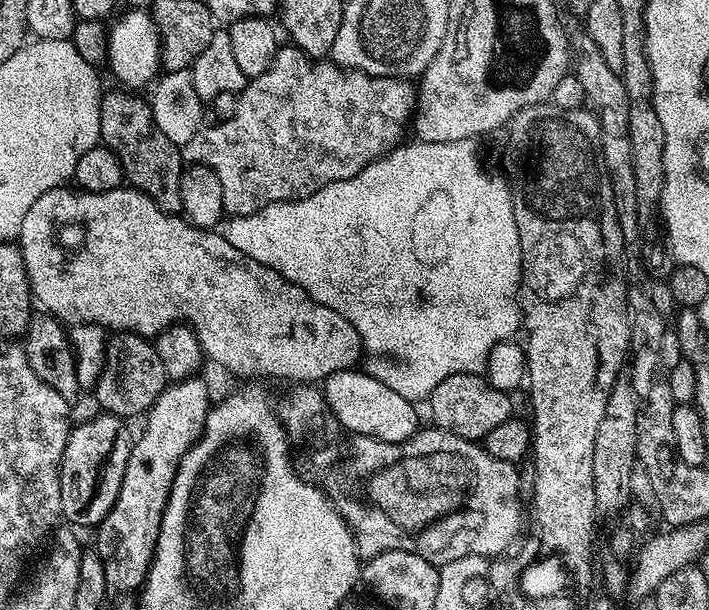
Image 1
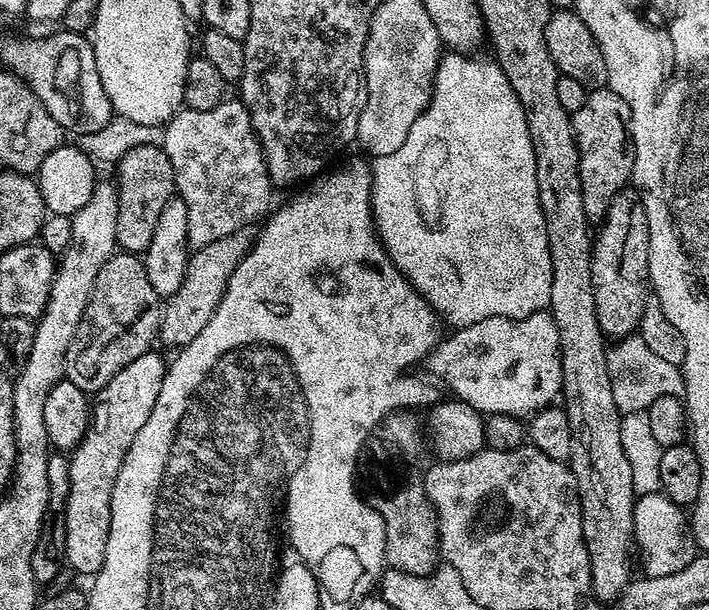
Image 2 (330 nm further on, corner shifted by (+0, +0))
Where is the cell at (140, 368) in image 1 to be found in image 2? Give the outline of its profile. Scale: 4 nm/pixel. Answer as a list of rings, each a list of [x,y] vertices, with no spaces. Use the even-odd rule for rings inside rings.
[[[117,251],[98,270],[82,322],[74,334],[74,342],[70,342],[70,350],[66,350],[67,380],[83,392],[101,392],[118,370],[153,347],[152,339],[157,339],[161,315],[162,299],[150,286],[143,259],[130,252]]]

